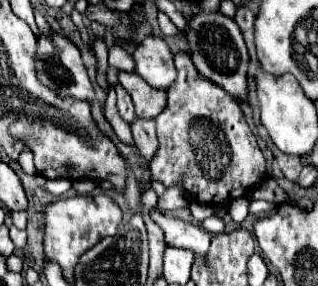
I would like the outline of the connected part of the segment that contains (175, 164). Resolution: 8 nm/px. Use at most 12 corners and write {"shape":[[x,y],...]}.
{"shape":[[175,54],[155,120],[165,186],[227,204],[267,166],[237,100]]}

